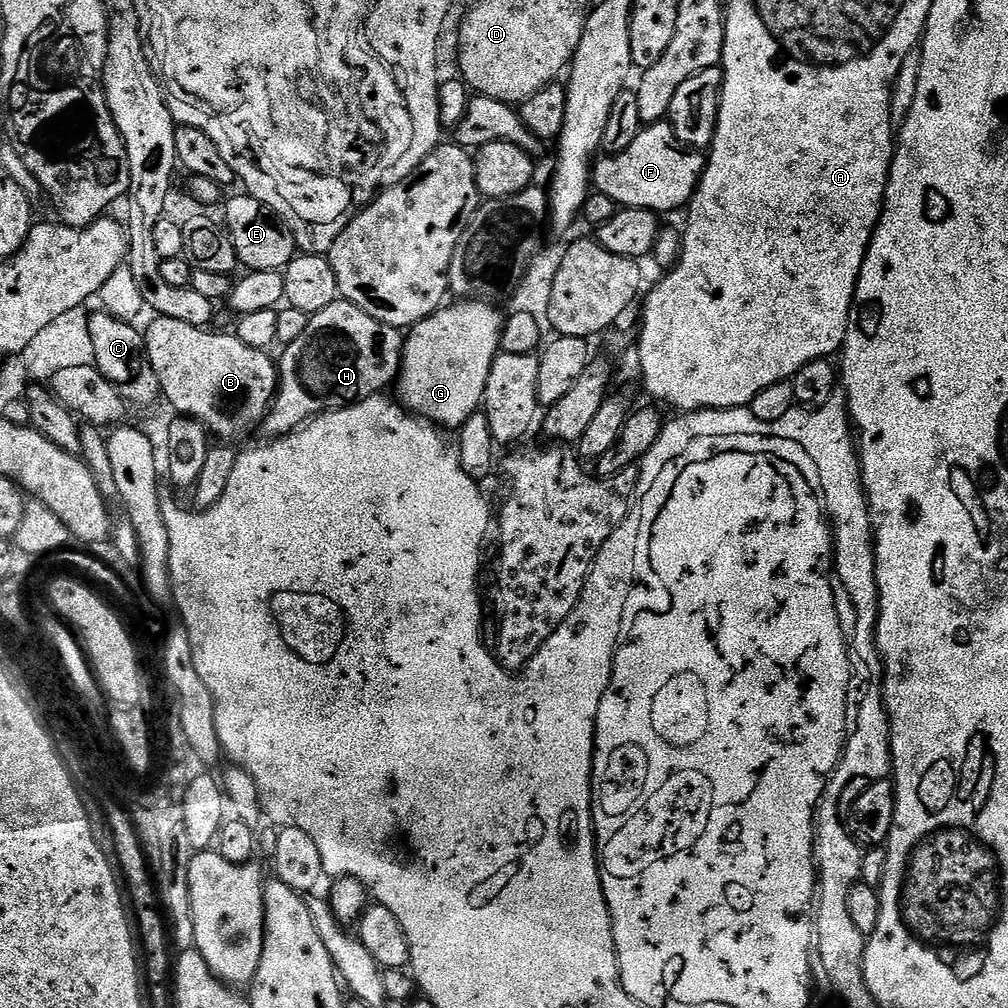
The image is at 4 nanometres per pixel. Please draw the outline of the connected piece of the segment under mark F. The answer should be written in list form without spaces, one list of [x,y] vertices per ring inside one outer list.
[[[667,122],[641,127],[638,138],[634,138],[627,152],[608,154],[603,158],[597,159],[594,164],[592,182],[595,191],[606,194],[606,198],[613,200],[620,208],[645,208],[657,214],[672,212],[680,207],[683,209],[691,201],[700,179],[704,176],[706,163],[705,153],[681,142],[674,134],[671,124]]]

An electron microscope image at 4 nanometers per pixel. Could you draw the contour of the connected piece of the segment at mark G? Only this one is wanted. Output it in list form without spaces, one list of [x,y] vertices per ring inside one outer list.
[[[465,300],[441,306],[432,316],[412,325],[404,342],[404,353],[400,359],[400,396],[398,400],[413,416],[430,420],[441,429],[459,430],[471,416],[481,411],[490,378],[490,370],[496,357],[501,355],[504,339],[505,313],[499,312],[496,304],[485,304],[482,300]]]

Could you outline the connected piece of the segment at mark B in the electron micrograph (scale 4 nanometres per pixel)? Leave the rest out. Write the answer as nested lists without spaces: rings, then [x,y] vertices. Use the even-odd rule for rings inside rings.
[[[156,316],[153,319],[153,324],[146,328],[146,351],[148,354],[148,362],[151,364],[154,374],[158,374],[160,379],[160,390],[163,399],[169,400],[177,409],[175,410],[179,415],[189,417],[193,420],[198,421],[199,424],[203,424],[205,428],[208,429],[209,433],[213,437],[216,436],[217,441],[220,442],[232,442],[228,440],[240,440],[243,438],[247,432],[252,432],[263,425],[264,420],[268,416],[268,410],[272,406],[273,400],[276,399],[276,389],[278,387],[278,364],[275,359],[271,360],[268,357],[269,353],[267,351],[261,350],[259,348],[251,348],[246,346],[246,342],[242,342],[235,334],[228,334],[228,336],[223,336],[220,332],[212,332],[208,328],[195,328],[190,326],[186,322],[178,322],[178,318],[166,318],[165,316]]]

